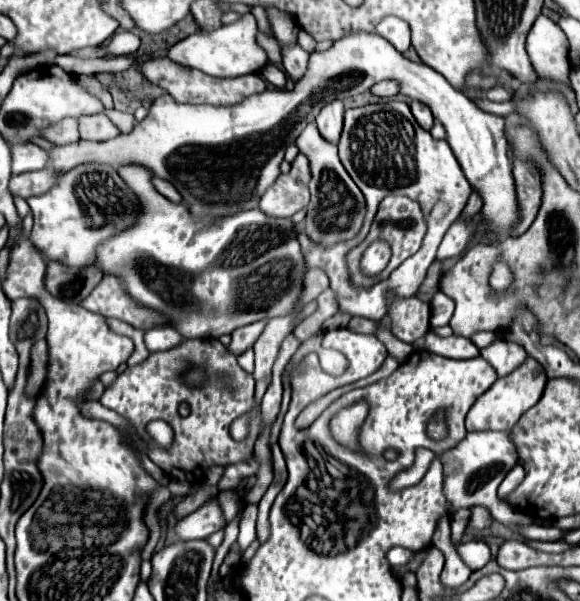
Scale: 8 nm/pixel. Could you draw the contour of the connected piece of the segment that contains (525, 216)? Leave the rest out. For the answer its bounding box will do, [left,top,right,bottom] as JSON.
[508,160,540,238]

